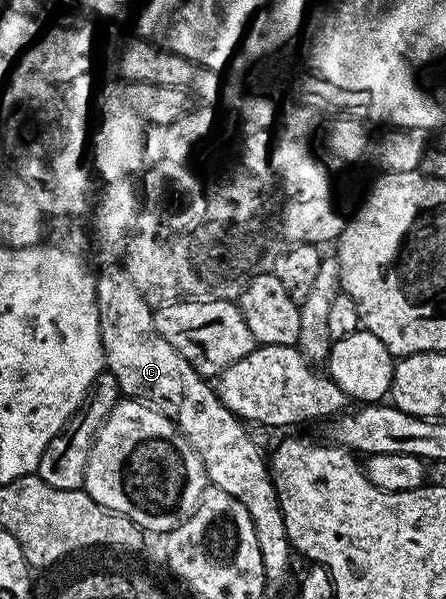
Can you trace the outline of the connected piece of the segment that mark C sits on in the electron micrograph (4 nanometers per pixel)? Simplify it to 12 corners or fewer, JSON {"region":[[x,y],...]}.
{"region":[[128,268],[95,280],[105,369],[253,520],[266,582],[291,554],[266,454],[159,335]]}

